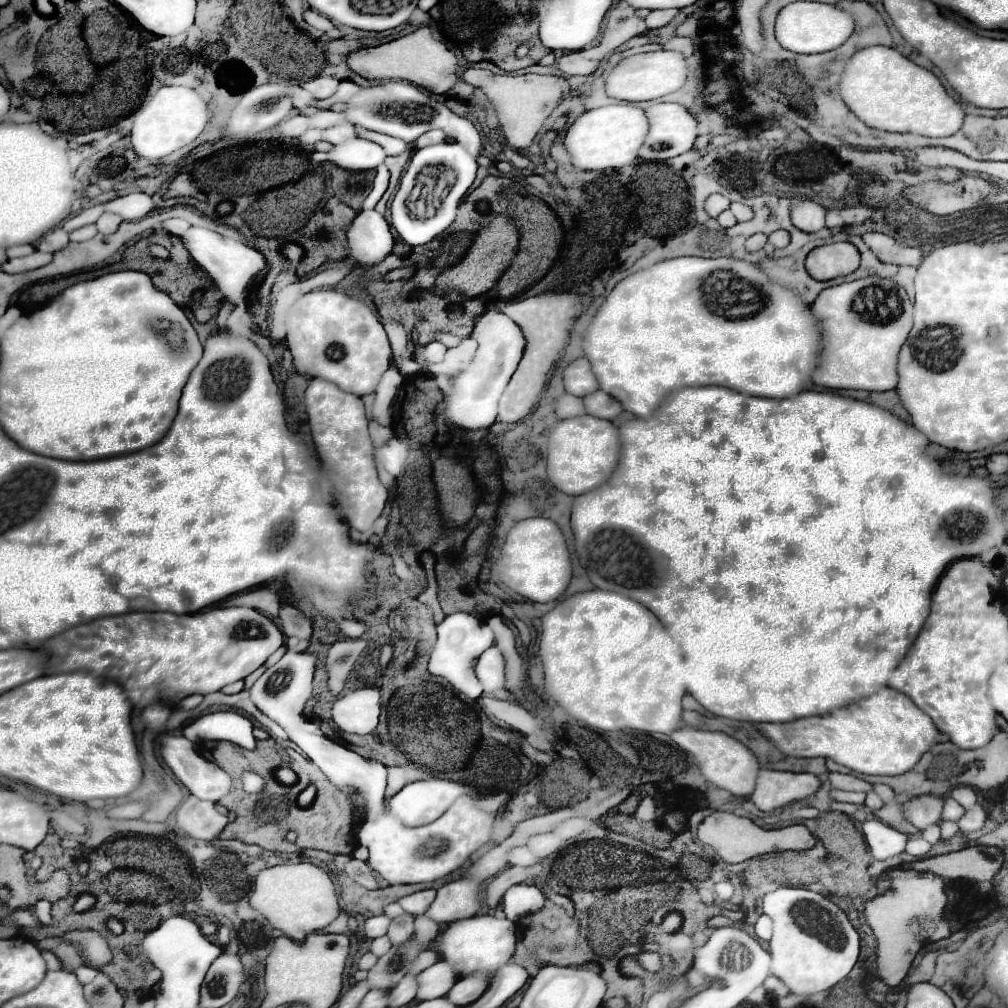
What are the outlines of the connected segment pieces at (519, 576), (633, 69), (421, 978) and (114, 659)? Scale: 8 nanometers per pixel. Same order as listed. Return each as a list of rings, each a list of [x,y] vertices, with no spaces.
[[[545,517],[519,521],[507,533],[499,559],[499,577],[509,589],[513,589],[515,593],[523,595],[529,601],[535,603],[557,601],[567,591],[573,577],[571,553],[567,549],[567,541],[561,527]]]
[[[655,51],[655,53],[641,53],[623,59],[607,77],[607,95],[621,99],[621,101],[651,101],[659,99],[663,95],[669,95],[673,91],[679,91],[689,75],[687,61],[683,53],[677,51]]]
[[[441,959],[439,963],[431,965],[423,973],[419,973],[417,981],[419,981],[419,991],[417,991],[415,999],[427,1001],[427,999],[445,997],[447,991],[451,991],[451,987],[457,983],[457,975],[455,975],[451,963],[445,963]]]
[[[251,607],[209,609],[193,615],[139,611],[95,619],[71,631],[79,637],[95,635],[103,639],[103,655],[97,655],[97,665],[91,667],[117,681],[137,709],[153,703],[153,689],[171,703],[193,693],[219,691],[223,685],[245,679],[259,669],[285,641],[283,631]]]

